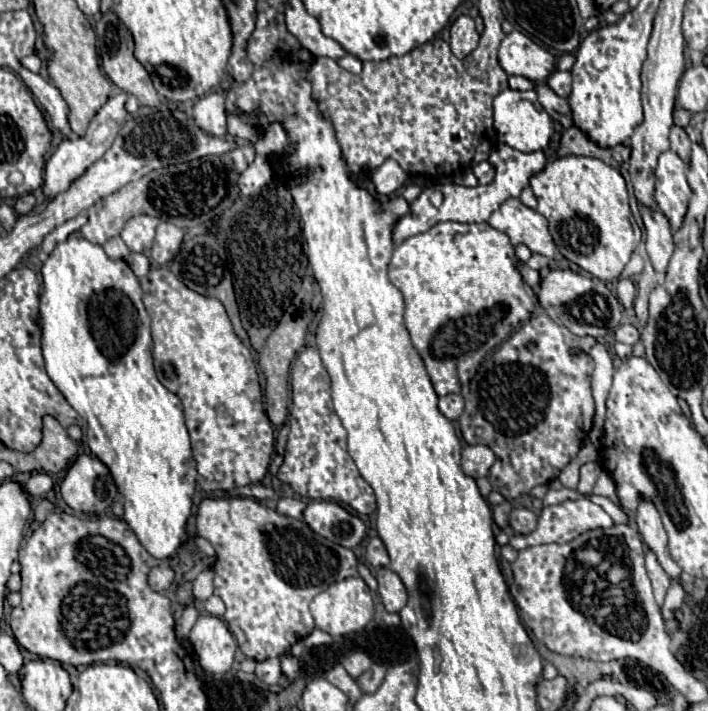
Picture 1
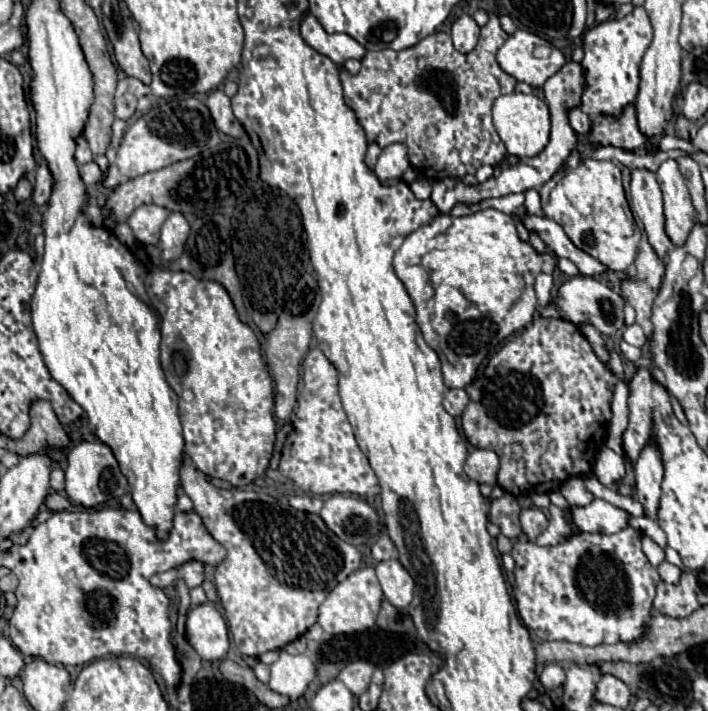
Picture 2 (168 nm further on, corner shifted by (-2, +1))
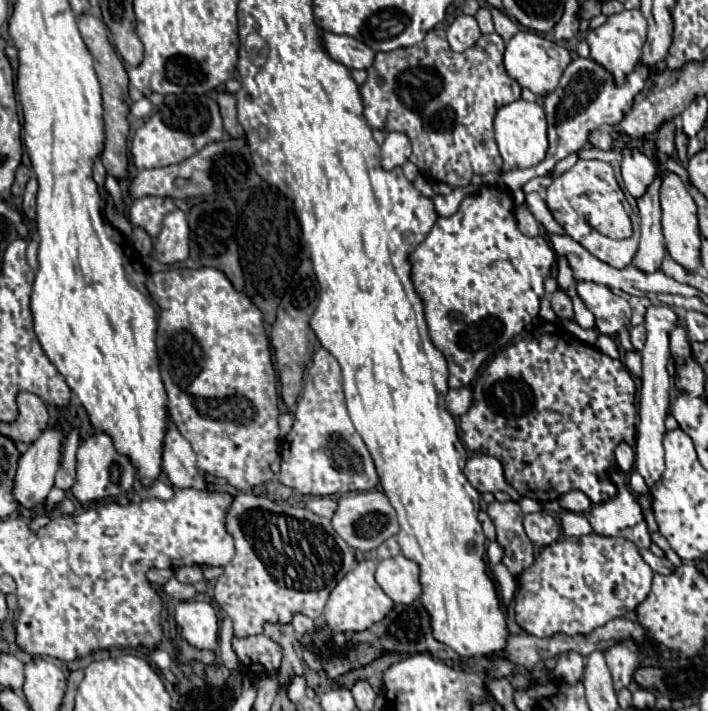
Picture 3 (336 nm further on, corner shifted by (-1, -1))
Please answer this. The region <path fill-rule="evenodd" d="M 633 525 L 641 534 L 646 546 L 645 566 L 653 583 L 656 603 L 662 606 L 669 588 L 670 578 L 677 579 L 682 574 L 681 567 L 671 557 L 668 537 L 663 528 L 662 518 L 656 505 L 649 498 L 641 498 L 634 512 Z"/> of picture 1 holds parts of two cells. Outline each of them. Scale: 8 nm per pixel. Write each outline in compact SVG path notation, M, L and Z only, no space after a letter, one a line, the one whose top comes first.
M641 498L634 512L633 525L641 534L644 546L655 553L656 559L672 579L677 579L682 574L681 567L671 557L668 549L668 537L663 528L662 518L656 505L649 498Z
M651 549L646 550L645 566L647 567L647 573L649 573L649 579L653 583L653 593L656 603L662 606L667 594L667 589L670 584L670 577L663 567L660 566L659 560L656 559L655 553Z

